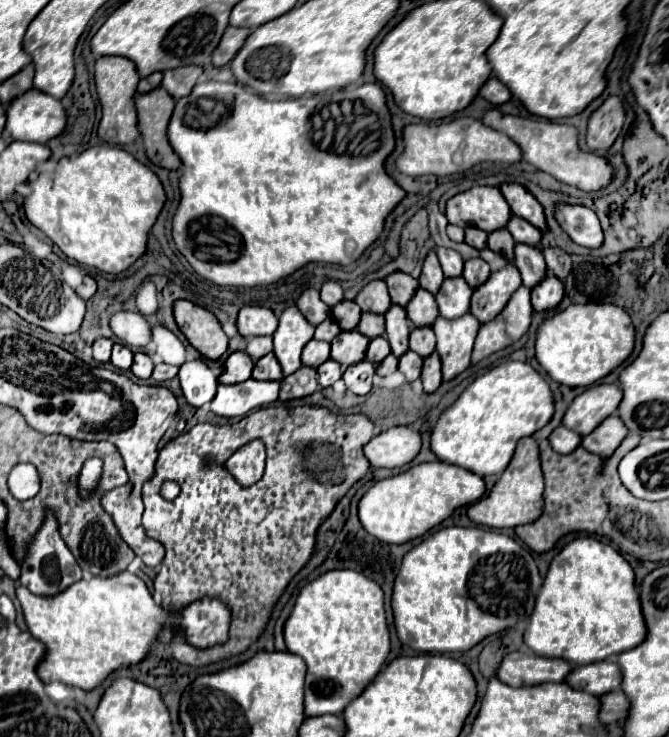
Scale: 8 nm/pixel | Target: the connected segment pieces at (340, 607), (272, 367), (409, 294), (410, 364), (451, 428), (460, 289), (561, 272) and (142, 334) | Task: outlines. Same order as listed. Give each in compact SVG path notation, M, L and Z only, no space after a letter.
M331 570L319 576L299 592L297 604L285 622L285 644L289 652L301 656L307 664L305 714L309 718L323 714L343 714L345 706L353 702L353 696L359 698L373 678L377 678L391 652L385 594L381 586L355 570Z
M267 354L263 356L255 368L253 368L253 378L255 380L281 380L283 378L283 372L281 372L281 366L275 358L275 354Z
M393 272L391 276L387 276L385 280L387 288L389 288L389 294L391 294L391 302L397 304L397 306L407 306L409 300L413 298L415 290L419 288L417 280L405 272Z
M405 352L399 358L399 372L405 376L407 382L415 382L421 374L421 366L423 366L423 358L419 358L415 352Z
M507 362L471 382L459 400L441 414L431 434L431 450L439 460L467 468L481 478L499 476L509 466L517 442L541 430L553 412L547 380L525 362Z
M447 278L441 284L441 290L437 294L439 314L449 320L459 318L461 314L467 314L471 294L473 294L473 290L467 286L467 282L463 278Z
M543 248L543 256L547 262L547 272L559 280L565 280L571 272L571 256L561 248Z
M117 312L111 318L111 330L125 346L145 348L151 340L151 326L139 312Z

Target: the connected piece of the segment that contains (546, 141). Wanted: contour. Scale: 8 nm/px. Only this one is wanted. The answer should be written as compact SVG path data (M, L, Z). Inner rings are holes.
M489 110L483 116L483 122L491 126L493 130L499 130L507 134L513 142L517 142L523 150L523 158L533 164L537 170L551 174L563 184L575 186L583 192L597 192L601 188L607 188L615 176L613 166L609 164L607 158L597 156L593 152L583 152L577 144L579 130L575 126L567 124L553 124L547 120L531 120L531 118L521 118L521 116L507 116L501 114L499 110Z

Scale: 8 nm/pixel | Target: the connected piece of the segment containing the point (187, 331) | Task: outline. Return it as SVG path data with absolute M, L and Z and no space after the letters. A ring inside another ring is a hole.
M179 300L175 304L175 320L189 344L197 352L201 352L203 358L219 360L225 354L229 338L209 310L195 306L187 300Z

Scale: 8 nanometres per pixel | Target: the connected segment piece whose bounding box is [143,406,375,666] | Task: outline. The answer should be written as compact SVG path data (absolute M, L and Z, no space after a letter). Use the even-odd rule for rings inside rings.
M273 406L273 408L257 410L245 416L243 420L227 426L197 424L189 432L179 434L177 438L169 440L163 446L155 466L155 476L143 486L143 504L145 504L143 528L151 538L165 544L167 550L161 570L155 578L155 590L161 592L163 604L167 608L177 610L195 602L197 598L215 596L227 602L233 612L231 634L223 646L197 650L189 646L183 636L179 634L173 636L169 644L173 648L173 656L179 662L191 666L209 666L213 662L227 660L231 656L243 654L251 646L251 644L231 644L231 640L257 640L265 632L273 606L285 592L287 584L311 560L315 552L315 542L317 542L315 536L319 526L323 524L325 518L329 518L337 502L351 490L351 486L367 474L369 460L363 456L363 446L373 436L375 436L373 422L363 414L335 416L321 406L297 406L297 408ZM257 438L263 440L267 450L265 474L253 486L243 488L223 468L223 464L237 448ZM209 456L212 461L210 464L205 464L205 458ZM159 480L177 480L177 484L181 486L181 494L173 502L163 500L159 496Z

